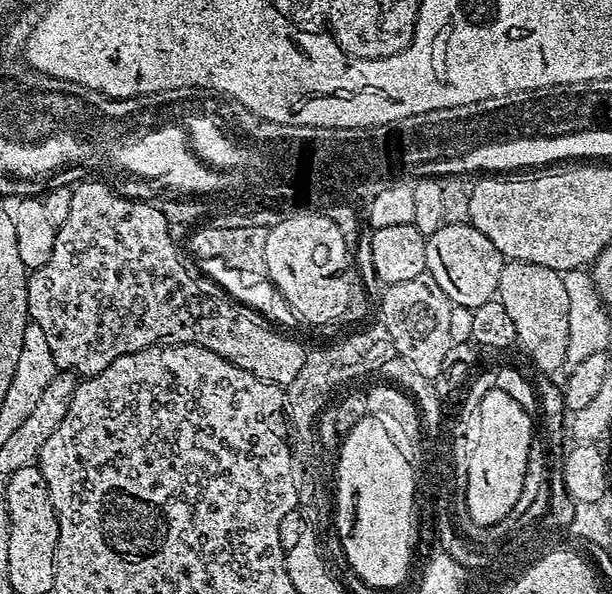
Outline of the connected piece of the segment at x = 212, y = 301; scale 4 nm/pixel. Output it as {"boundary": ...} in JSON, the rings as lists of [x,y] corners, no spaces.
{"boundary":[[[90,179],[87,183],[75,182],[73,188],[68,221],[57,227],[52,257],[40,269],[29,272],[26,280],[29,322],[40,325],[59,371],[72,371],[79,377],[95,375],[108,369],[116,357],[159,345],[187,343],[208,349],[283,389],[296,381],[296,373],[304,369],[307,348],[289,339],[286,336],[289,334],[279,330],[260,312],[236,300],[209,276],[194,269],[189,271],[174,244],[174,231],[161,206],[144,199],[125,199],[109,182],[97,183]]]}

